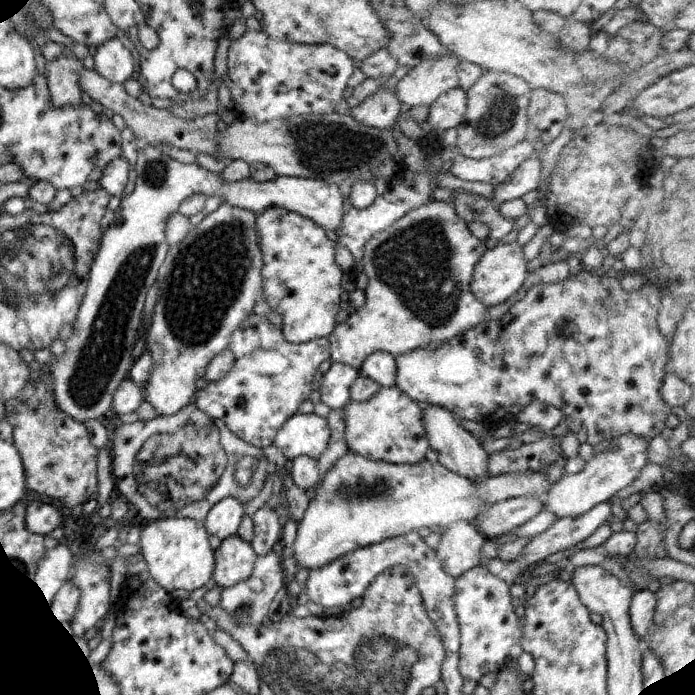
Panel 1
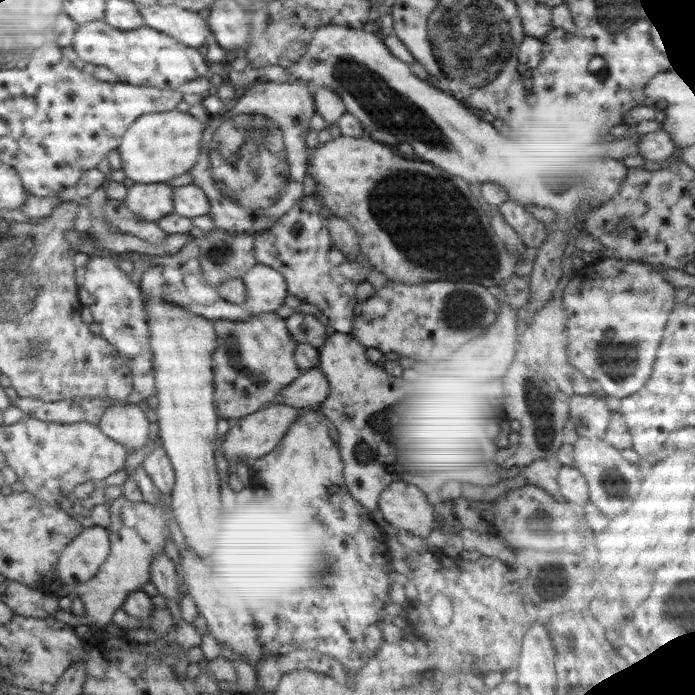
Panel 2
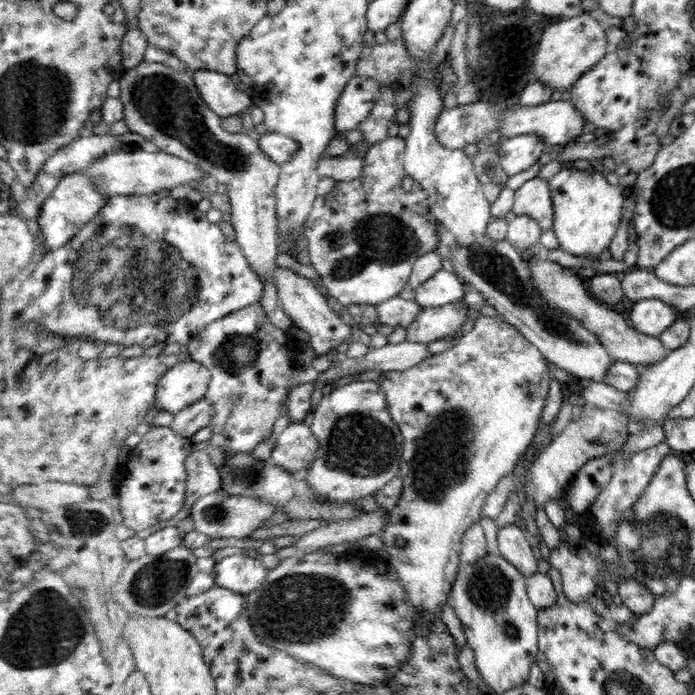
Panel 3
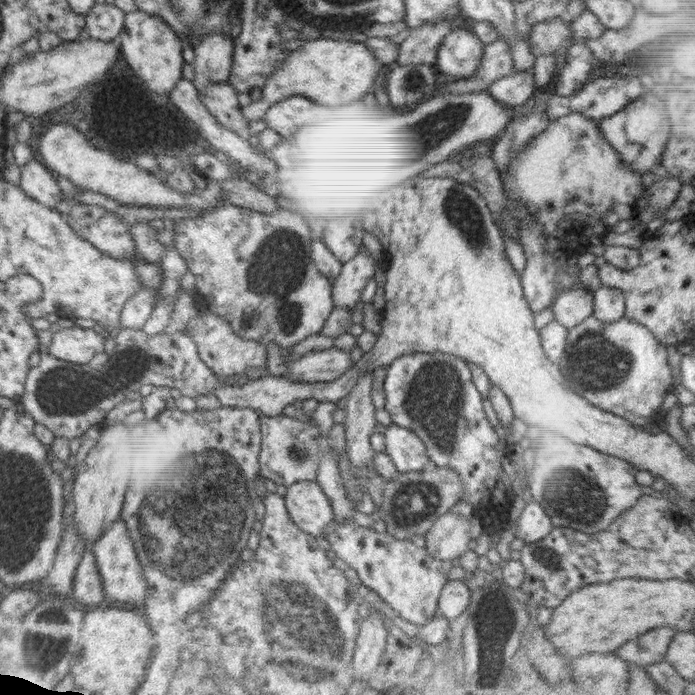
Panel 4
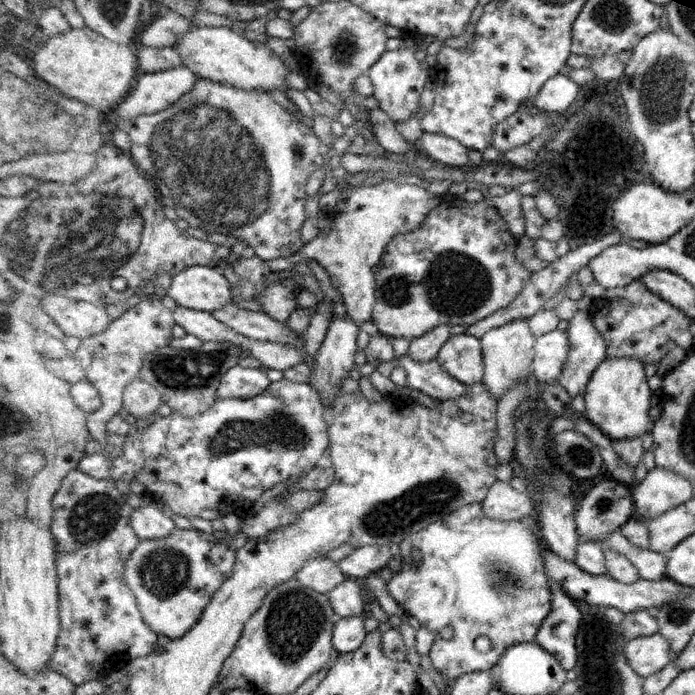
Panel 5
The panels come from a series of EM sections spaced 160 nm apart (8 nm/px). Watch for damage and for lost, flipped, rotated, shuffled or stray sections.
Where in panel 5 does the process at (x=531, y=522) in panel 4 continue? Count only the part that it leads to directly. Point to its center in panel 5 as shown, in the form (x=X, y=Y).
(x=149, y=522)

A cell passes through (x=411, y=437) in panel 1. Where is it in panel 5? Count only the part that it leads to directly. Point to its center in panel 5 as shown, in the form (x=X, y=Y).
(x=460, y=267)

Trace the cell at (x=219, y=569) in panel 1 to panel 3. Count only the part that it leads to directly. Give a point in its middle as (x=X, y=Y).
(x=532, y=197)

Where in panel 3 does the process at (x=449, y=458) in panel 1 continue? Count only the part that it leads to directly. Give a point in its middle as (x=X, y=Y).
(x=309, y=309)

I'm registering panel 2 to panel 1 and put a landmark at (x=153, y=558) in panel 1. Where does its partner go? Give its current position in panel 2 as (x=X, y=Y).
(x=159, y=125)

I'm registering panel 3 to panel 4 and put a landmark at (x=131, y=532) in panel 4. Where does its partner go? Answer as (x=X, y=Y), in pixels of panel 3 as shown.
(x=87, y=220)

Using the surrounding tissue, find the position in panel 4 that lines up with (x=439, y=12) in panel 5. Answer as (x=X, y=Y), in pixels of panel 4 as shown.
(x=2, y=316)

